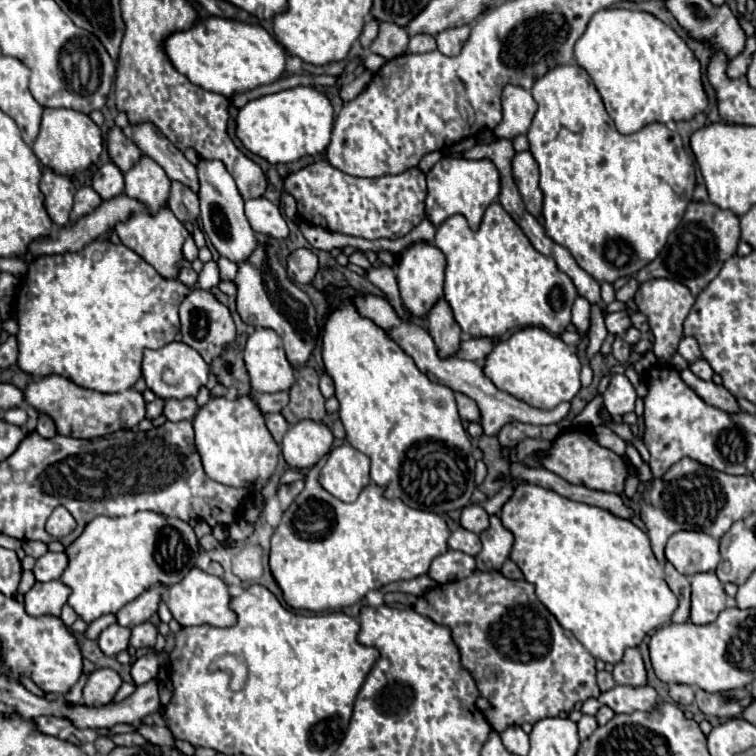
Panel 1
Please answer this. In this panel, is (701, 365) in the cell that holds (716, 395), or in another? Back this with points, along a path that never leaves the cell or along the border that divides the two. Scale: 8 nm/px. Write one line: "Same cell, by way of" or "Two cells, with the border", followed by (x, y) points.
Two cells, with the border (690, 367), (690, 370), (692, 370), (692, 372), (696, 376), (698, 376), (698, 378), (701, 378), (702, 380), (712, 381)

